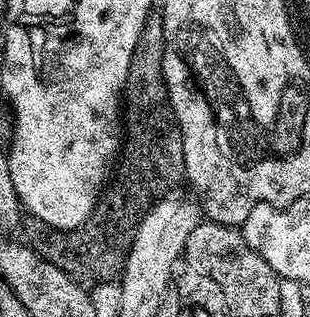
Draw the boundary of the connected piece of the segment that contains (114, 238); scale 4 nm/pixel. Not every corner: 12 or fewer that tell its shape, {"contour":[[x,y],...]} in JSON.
{"contour":[[148,16],[121,97],[113,183],[79,228],[22,217],[78,284],[114,281],[132,232],[185,180]]}

